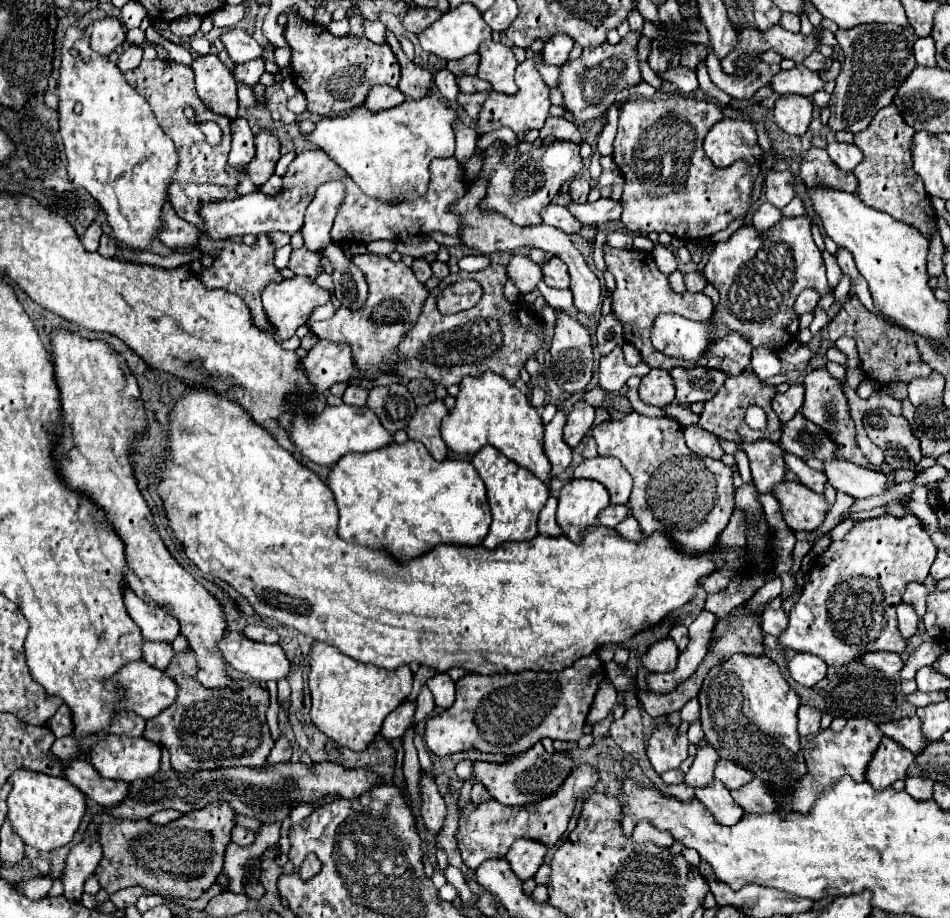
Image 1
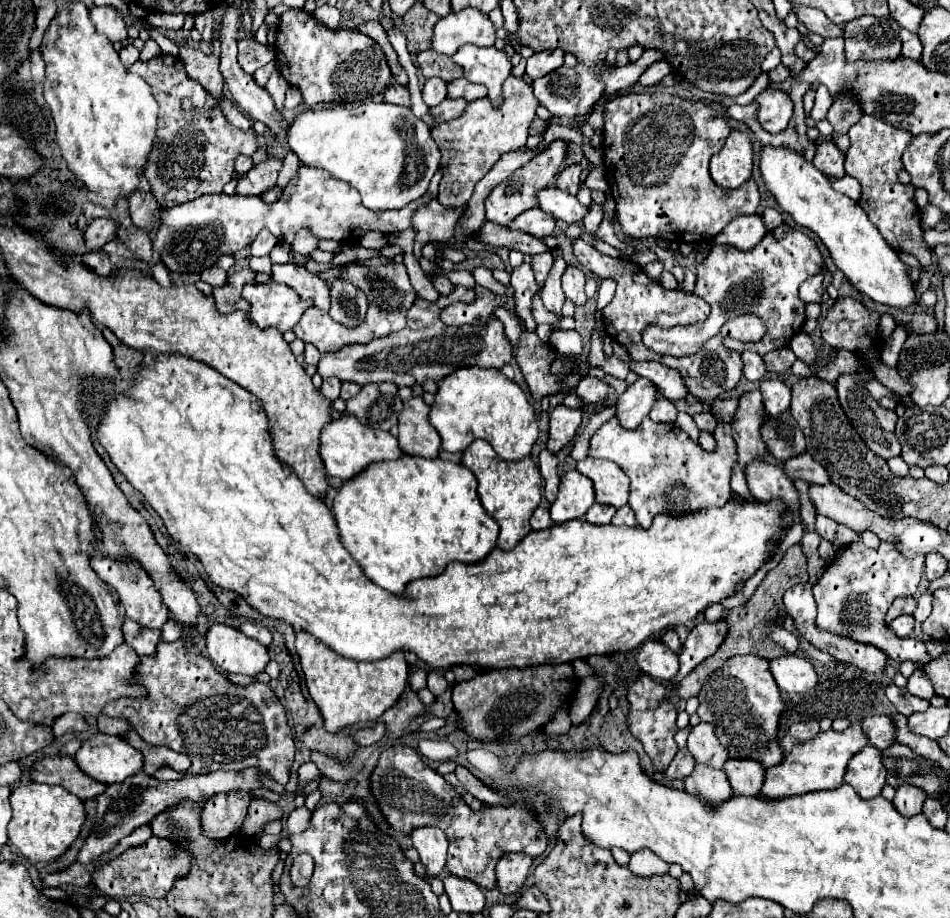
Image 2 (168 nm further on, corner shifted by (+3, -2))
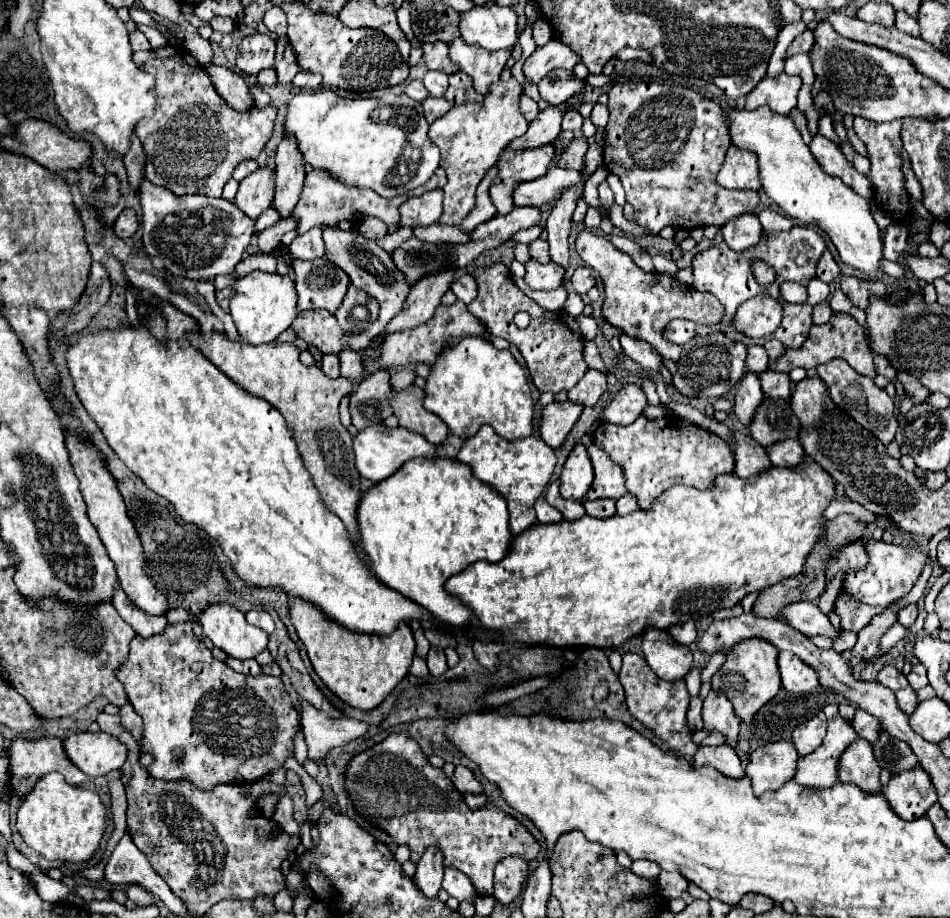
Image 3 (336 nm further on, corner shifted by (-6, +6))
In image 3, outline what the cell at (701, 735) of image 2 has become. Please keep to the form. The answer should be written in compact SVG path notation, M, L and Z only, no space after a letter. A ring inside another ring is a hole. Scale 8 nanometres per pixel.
M708 694L702 710L704 730L718 730L724 736L724 742L728 746L736 746L738 732L740 732L740 720L734 716L732 704L724 694Z

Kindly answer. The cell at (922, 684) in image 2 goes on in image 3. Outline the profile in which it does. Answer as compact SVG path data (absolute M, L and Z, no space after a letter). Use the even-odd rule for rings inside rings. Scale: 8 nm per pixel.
M914 664L912 672L906 678L908 678L908 682L912 684L914 690L920 690L920 688L928 686L928 676L926 676L926 670L924 670L922 664Z

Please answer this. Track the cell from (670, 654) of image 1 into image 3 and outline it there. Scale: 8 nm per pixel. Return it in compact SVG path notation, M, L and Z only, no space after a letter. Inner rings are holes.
M646 630L642 652L650 668L664 680L684 678L692 668L692 652L680 646L666 630Z

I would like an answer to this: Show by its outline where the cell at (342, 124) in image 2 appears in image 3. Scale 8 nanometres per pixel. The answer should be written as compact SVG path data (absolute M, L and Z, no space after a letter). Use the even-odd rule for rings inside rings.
M318 90L318 92L302 92L296 94L288 104L288 116L284 122L284 130L298 138L300 152L304 162L312 168L326 168L338 180L346 184L356 184L362 188L372 188L384 198L394 198L400 194L408 194L414 188L426 184L436 168L440 166L440 150L428 138L430 124L424 118L422 104L408 98L406 94L386 94L382 98L346 98L339 96L334 90ZM344 124L386 124L386 126L344 126Z

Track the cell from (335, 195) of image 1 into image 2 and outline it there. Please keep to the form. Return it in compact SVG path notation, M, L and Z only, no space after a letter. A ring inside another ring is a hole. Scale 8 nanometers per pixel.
M301 230L291 244L291 252L297 252L301 256L309 256L317 248L317 242L319 240L309 230Z

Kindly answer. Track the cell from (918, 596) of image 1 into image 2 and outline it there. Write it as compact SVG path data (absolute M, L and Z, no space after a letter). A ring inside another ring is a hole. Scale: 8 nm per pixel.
M897 598L897 600L889 606L883 624L889 626L897 616L901 616L901 614L913 614L915 608L917 608L917 600L915 600L915 598Z

